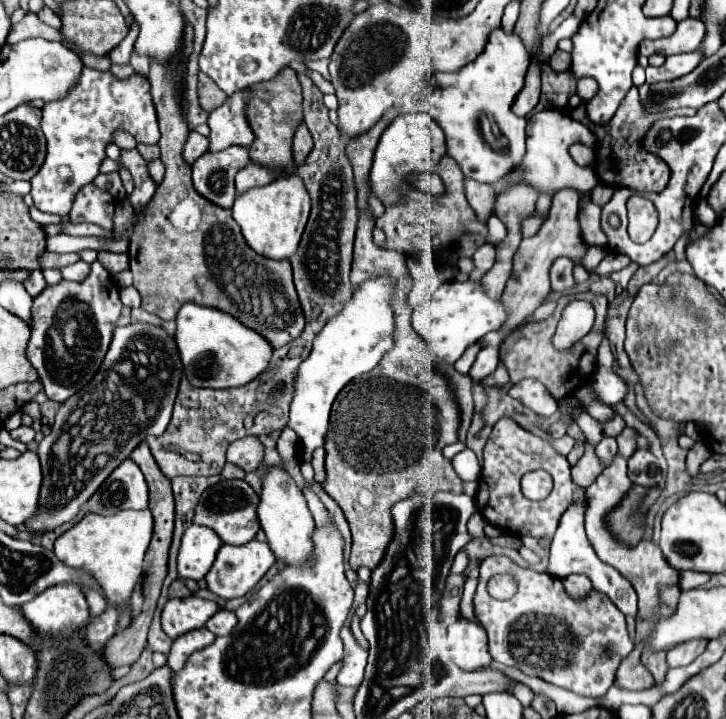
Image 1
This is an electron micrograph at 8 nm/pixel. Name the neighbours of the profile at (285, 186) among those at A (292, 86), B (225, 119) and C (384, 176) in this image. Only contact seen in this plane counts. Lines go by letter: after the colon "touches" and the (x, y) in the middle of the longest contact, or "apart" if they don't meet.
A: touches (286, 174)
B: apart
C: apart

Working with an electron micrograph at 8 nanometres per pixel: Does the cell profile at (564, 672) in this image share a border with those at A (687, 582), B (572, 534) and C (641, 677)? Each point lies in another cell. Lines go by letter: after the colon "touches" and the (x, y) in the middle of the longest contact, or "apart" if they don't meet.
A: apart
B: touches (610, 599)
C: touches (621, 661)

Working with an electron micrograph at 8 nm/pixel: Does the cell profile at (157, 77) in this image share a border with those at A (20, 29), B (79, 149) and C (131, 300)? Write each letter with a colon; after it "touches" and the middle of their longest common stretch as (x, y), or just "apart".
A: apart
B: touches (155, 110)
C: touches (139, 294)

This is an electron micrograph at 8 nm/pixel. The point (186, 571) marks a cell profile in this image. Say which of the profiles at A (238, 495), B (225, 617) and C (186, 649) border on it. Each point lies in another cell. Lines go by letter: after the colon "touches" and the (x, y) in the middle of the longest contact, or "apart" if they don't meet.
A: touches (211, 530)
B: apart
C: apart

